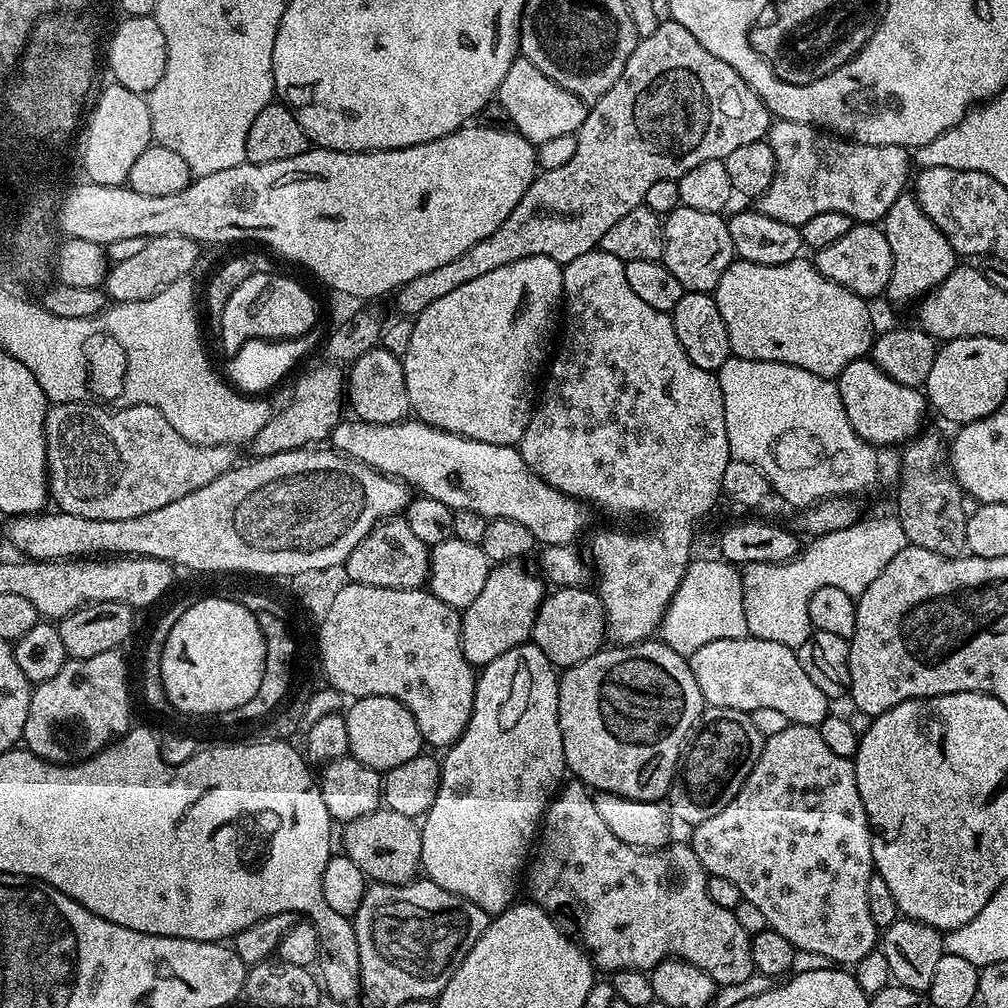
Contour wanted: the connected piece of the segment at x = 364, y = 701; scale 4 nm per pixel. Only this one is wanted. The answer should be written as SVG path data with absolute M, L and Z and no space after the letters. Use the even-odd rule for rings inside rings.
M361 696L353 699L352 704L346 708L344 721L346 722L346 735L350 738L349 753L366 766L370 766L381 774L388 772L394 766L402 766L402 762L410 762L410 758L421 755L422 741L418 722L394 698L385 696Z

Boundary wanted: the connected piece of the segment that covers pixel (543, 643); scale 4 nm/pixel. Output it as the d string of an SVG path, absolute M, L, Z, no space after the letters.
M588 586L549 591L534 618L530 640L538 646L538 650L542 650L542 654L546 654L552 667L557 670L586 662L586 658L599 652L606 644L604 607L599 595Z

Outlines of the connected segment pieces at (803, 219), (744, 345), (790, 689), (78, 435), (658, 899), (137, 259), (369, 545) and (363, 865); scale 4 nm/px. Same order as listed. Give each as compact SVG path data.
M776 120L766 139L774 150L776 173L770 186L758 197L758 210L762 214L770 214L770 218L778 218L778 222L799 226L814 218L814 214L822 214L826 210L838 210L838 214L846 214L853 222L880 222L896 199L905 195L907 188L904 187L910 184L910 152L902 146L857 144L855 140L825 134L812 124L789 120Z
M804 259L778 266L733 260L714 293L718 314L726 322L732 355L782 362L832 380L839 378L850 362L863 360L871 353L872 312L865 297L830 282L811 259Z
M722 638L706 642L690 658L694 682L702 690L705 705L733 708L751 714L754 710L778 710L793 724L820 725L830 714L830 697L802 670L799 655L778 642L755 638Z
M72 400L68 404L52 404L46 414L46 458L48 459L48 495L51 503L59 511L78 514L82 518L138 518L138 514L150 514L150 510L158 510L161 506L167 506L170 502L178 502L178 498L186 498L186 494L194 494L202 486L214 482L222 474L226 474L238 463L237 449L230 444L218 446L206 446L190 442L166 422L166 418L154 406L134 404L131 406L105 406L100 402L81 402Z
M569 779L563 785L559 795L549 803L548 808L544 811L542 827L538 832L538 843L535 845L534 855L526 868L526 884L528 880L528 888L532 891L532 896L530 896L531 903L537 904L539 908L544 909L557 924L566 926L567 931L574 934L580 947L591 956L593 965L601 973L611 974L622 970L648 972L657 968L663 960L675 958L698 966L698 970L702 970L706 974L710 974L710 978L714 978L717 986L737 984L738 982L749 980L754 974L752 963L750 962L750 942L752 937L749 936L746 930L742 930L742 925L738 922L733 909L717 906L710 898L708 893L708 872L702 866L702 862L698 862L698 854L694 854L691 843L675 844L675 842L672 842L659 850L637 850L632 845L622 842L622 838L614 838L614 834L610 834L606 822L602 822L602 818L598 818L598 810L594 810L594 802L590 798L589 792L588 785L581 782L581 780Z
M166 234L165 236L154 236L146 239L145 246L141 251L125 258L122 261L113 263L108 269L107 276L104 277L102 285L109 301L125 304L126 302L142 302L146 298L154 298L156 292L161 292L166 286L174 282L185 279L189 275L188 271L196 264L196 259L202 251L201 245L190 238L182 238L178 234Z
M402 518L382 520L375 528L350 550L342 565L342 572L354 584L365 584L375 588L393 588L394 590L423 589L428 582L430 566L430 546L420 541L410 531L410 526Z
M381 806L362 818L347 821L343 828L343 855L351 858L369 881L378 884L409 884L417 879L422 868L422 834L420 824L413 817Z

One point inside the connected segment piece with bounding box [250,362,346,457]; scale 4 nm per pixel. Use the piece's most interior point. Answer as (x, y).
(310, 418)

